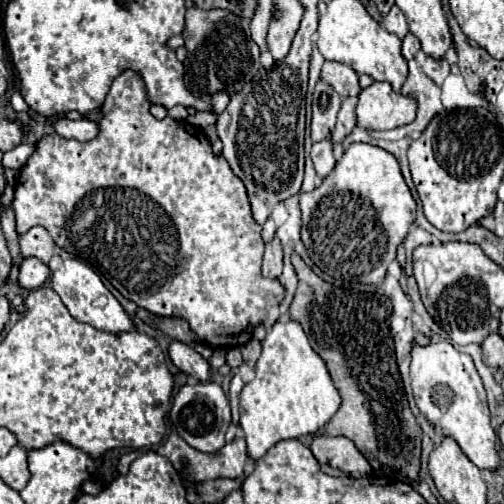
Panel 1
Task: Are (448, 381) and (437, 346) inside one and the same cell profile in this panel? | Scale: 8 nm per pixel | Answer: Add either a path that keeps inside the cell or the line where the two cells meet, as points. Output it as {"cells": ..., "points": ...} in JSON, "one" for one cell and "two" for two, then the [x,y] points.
{"cells":"one","points":[[442,375]]}

